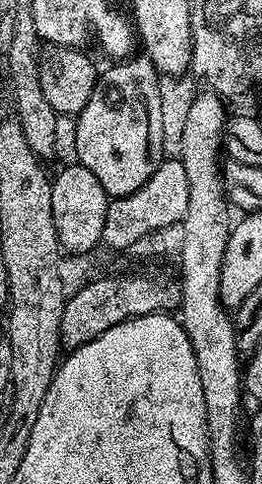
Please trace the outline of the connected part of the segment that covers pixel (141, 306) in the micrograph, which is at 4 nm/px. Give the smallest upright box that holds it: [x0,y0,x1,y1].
[60,274,181,351]

